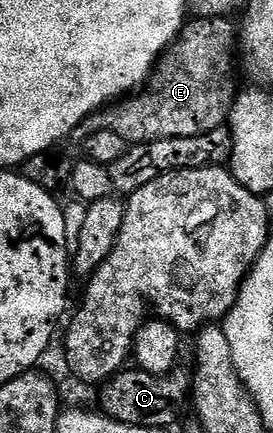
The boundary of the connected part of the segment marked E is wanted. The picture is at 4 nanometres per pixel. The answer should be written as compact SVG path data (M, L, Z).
M229 18L190 21L158 61L147 82L149 90L142 89L96 114L89 114L73 129L72 141L83 144L95 132L110 130L123 136L130 146L138 146L179 136L203 136L226 125L239 93L239 85L233 79L232 50L232 46L238 45L239 38L231 23Z

